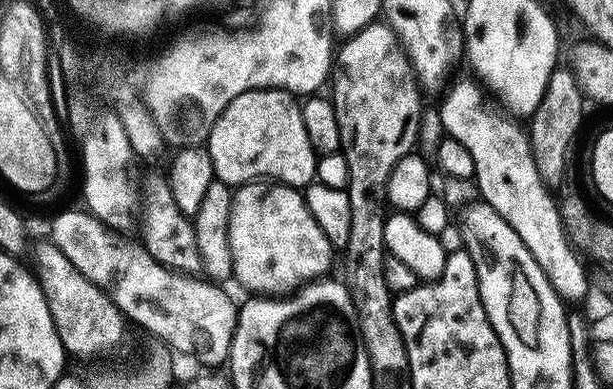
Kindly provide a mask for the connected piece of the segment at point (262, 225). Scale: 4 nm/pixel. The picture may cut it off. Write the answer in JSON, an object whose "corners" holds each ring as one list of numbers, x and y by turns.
{"corners":[[266,180,245,183,233,191,234,203,230,213,230,251,234,272,233,281,238,281,254,296,290,296,303,286,321,279,330,266,332,247,328,236,316,224,312,212,306,206,306,199,295,187,285,184,271,184]]}

